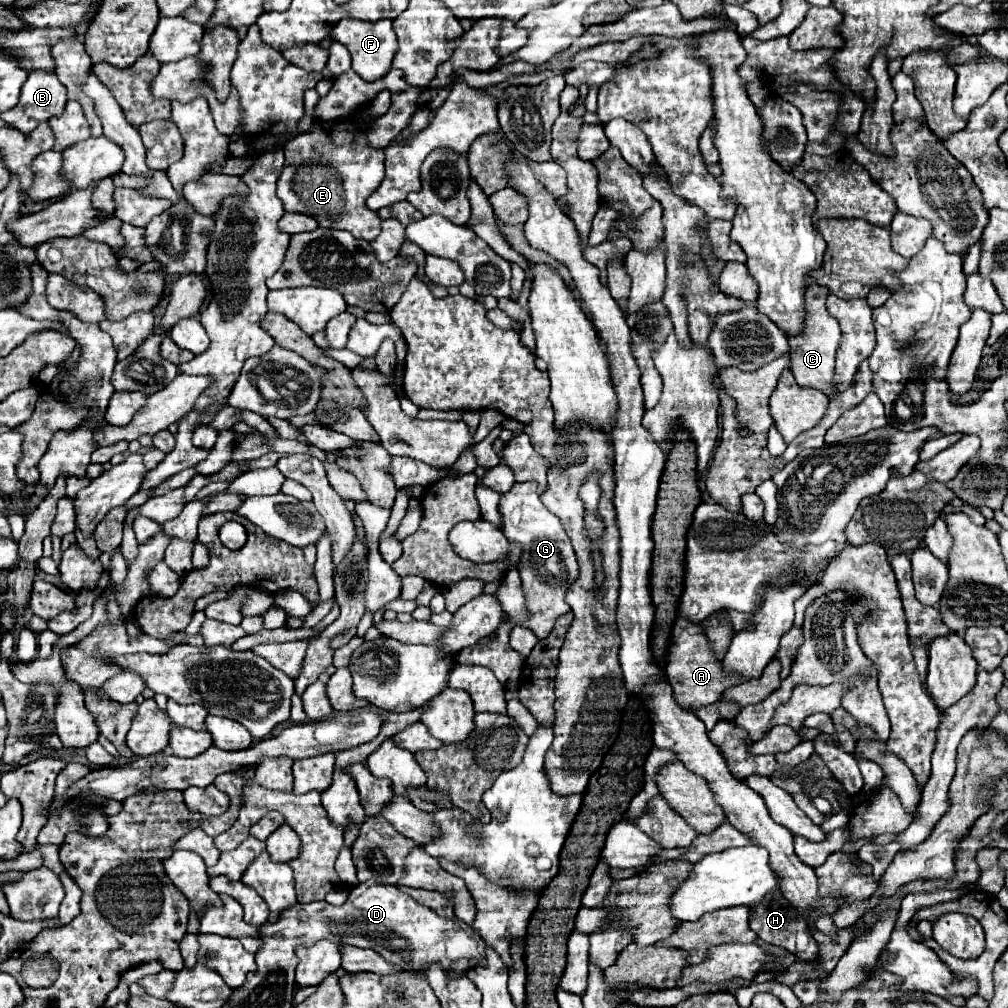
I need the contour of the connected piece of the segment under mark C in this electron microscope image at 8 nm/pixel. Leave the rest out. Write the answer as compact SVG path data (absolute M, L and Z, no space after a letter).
M814 280L806 282L806 316L804 316L804 330L796 336L788 338L790 356L792 356L792 372L800 386L812 386L822 390L826 396L836 396L838 392L832 386L834 376L834 360L836 360L836 348L840 344L840 328L836 320L826 312L826 296L828 288L816 284Z

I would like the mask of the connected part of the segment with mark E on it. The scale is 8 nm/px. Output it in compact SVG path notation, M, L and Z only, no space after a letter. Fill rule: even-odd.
M314 120L314 132L302 134L294 140L288 140L284 144L284 170L278 178L278 198L284 204L286 212L300 212L312 216L318 226L322 228L336 228L336 230L348 230L354 238L362 238L372 242L380 234L380 218L376 212L366 208L366 198L380 186L384 180L384 152L376 152L364 144L364 132L342 132L340 136L332 132L332 122L320 122ZM334 150L342 150L342 156L338 158Z

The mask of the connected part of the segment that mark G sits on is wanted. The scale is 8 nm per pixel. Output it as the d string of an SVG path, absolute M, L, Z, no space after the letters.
M516 482L510 492L500 494L498 510L502 514L500 530L510 542L520 544L522 558L518 562L518 572L522 580L522 592L526 596L526 610L530 616L524 620L524 628L530 628L538 638L546 638L558 616L566 614L570 606L564 596L570 584L578 578L578 564L574 548L558 520L544 504L540 502L536 482Z

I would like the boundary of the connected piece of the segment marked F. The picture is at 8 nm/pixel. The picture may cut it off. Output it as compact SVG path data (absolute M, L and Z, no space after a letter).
M344 18L332 28L330 36L332 36L332 40L336 40L348 48L348 52L352 56L352 70L366 82L374 82L382 76L386 76L388 70L392 68L392 58L398 52L396 34L392 30L390 20L380 20L380 22L372 24L372 22L364 22L364 20Z

